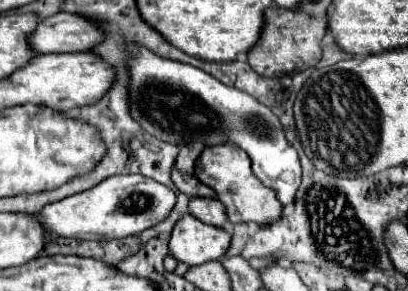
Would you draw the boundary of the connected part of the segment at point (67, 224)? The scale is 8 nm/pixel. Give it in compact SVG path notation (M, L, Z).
M124 174L124 176L110 176L92 190L44 206L38 218L44 230L54 238L66 236L66 238L94 240L96 234L100 240L112 240L112 238L134 236L144 232L146 228L156 226L158 222L170 216L174 206L176 206L176 194L168 186L144 178L140 174Z

